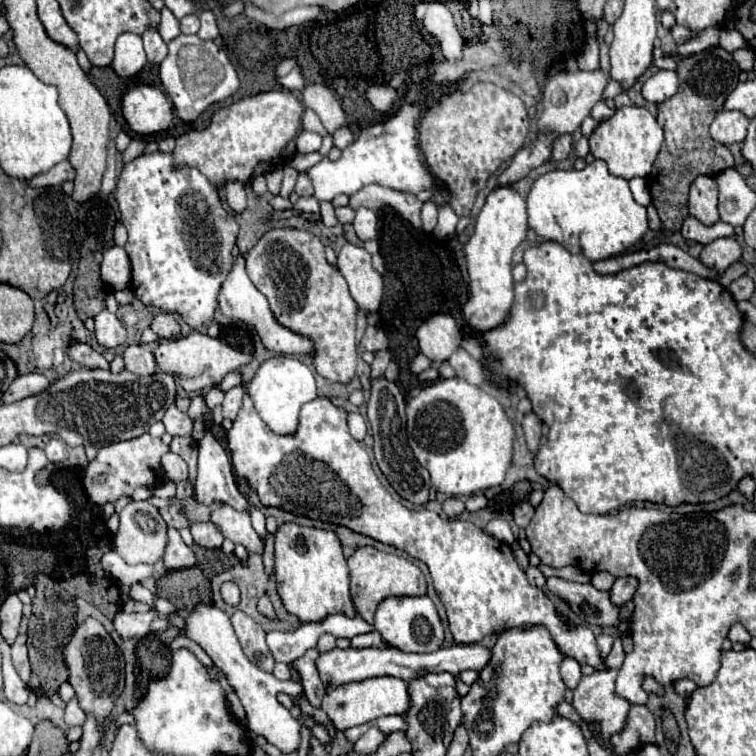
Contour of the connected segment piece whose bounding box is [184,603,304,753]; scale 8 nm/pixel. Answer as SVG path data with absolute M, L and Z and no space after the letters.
M200 603L190 615L188 621L184 625L184 633L186 637L190 637L192 641L196 641L212 659L212 663L226 675L228 683L232 685L232 689L236 691L236 695L240 697L244 709L246 709L246 719L248 719L248 731L264 737L268 743L272 743L274 747L278 747L282 753L294 753L300 749L300 721L294 719L290 715L290 711L278 703L276 693L286 693L292 695L298 705L300 695L304 689L302 684L293 680L280 681L276 679L272 673L266 673L262 669L258 669L254 663L248 661L248 657L242 653L242 647L238 643L238 637L232 629L232 623L228 619L228 615L214 607L214 605L204 605Z

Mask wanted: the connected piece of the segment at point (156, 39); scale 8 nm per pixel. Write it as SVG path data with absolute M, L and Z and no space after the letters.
M146 31L142 35L142 41L144 41L144 51L146 51L146 57L148 57L148 63L160 65L160 61L164 61L164 57L168 55L166 41L156 31Z

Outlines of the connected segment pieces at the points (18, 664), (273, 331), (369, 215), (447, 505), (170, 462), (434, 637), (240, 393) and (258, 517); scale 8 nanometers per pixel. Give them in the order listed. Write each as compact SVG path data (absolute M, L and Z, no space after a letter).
M28 617L22 619L20 635L12 643L12 663L16 673L24 683L30 681L30 661L28 661L28 645L26 645L26 629L28 629Z
M242 255L234 257L232 273L228 273L224 285L220 287L218 307L220 307L220 311L226 317L230 317L234 321L244 321L244 323L256 327L256 331L262 337L262 343L266 345L266 349L270 349L270 351L274 351L278 355L282 355L282 353L286 353L286 355L312 355L312 341L310 339L306 339L302 335L296 335L290 329L278 325L278 321L274 319L274 315L272 315L272 311L268 307L268 299L248 279L246 269L244 269L244 257Z
M360 207L356 211L356 219L354 219L354 229L356 229L356 235L362 239L362 241L368 241L368 239L376 239L378 237L378 217L372 209L366 209L366 207Z
M450 497L450 499L446 499L446 501L442 503L442 511L444 511L450 519L454 519L454 517L458 517L458 515L464 511L464 501L458 499L458 497Z
M166 453L162 457L162 469L166 473L166 479L170 479L174 483L180 483L180 481L188 479L188 465L184 463L184 459L180 455Z
M428 595L422 597L388 597L378 605L374 615L374 627L382 635L382 639L404 651L412 653L430 653L442 647L444 643L444 627L440 615Z
M234 387L226 393L224 403L222 403L222 413L226 419L236 419L240 407L242 407L242 397L244 397L244 387Z
M252 509L250 511L250 517L252 517L252 527L256 529L256 533L262 537L262 541L266 541L266 527L264 527L264 515L258 511L258 509Z

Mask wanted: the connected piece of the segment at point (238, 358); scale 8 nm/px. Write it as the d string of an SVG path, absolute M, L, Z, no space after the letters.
M194 331L194 333L190 333L188 337L182 337L182 339L160 341L160 345L154 351L154 355L156 355L158 367L164 373L178 375L178 383L182 385L182 389L186 393L214 387L214 385L218 385L224 379L226 373L236 371L242 365L246 365L246 363L252 361L252 355L246 355L246 353L230 347L228 343L224 343L220 339L214 339L214 337L198 333L198 331Z

